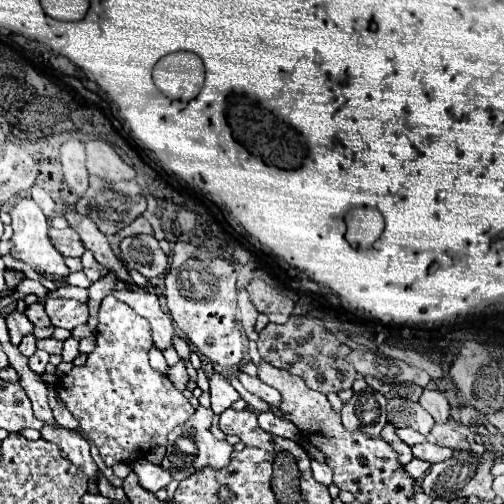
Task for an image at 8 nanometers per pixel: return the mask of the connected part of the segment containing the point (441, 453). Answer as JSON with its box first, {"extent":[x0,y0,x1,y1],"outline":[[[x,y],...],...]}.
{"extent":[412,442,454,464],"outline":[[[422,442],[422,444],[412,446],[412,454],[416,458],[420,458],[420,460],[426,460],[430,464],[436,464],[436,462],[442,462],[442,460],[452,458],[454,450],[452,448],[446,448],[446,446],[432,444],[432,442]]]}

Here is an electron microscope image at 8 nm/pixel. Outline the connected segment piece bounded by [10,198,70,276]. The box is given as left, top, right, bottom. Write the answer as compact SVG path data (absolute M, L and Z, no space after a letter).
M32 198L20 200L10 210L10 218L12 218L12 230L14 230L14 236L12 236L12 244L14 244L12 256L14 258L30 264L32 268L44 270L48 274L56 274L56 276L68 276L70 274L68 266L64 264L64 256L58 254L58 250L54 250L54 246L50 244L50 238L48 238L48 228L50 228L48 220L46 220L46 216L42 214L42 210L38 208L38 204Z

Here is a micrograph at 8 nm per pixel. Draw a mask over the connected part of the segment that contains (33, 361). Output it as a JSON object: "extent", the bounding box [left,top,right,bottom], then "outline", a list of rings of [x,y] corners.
{"extent":[30,350,48,374],"outline":[[[36,350],[34,356],[30,356],[30,368],[36,372],[36,374],[42,374],[46,364],[48,364],[48,352],[42,352],[42,350]]]}

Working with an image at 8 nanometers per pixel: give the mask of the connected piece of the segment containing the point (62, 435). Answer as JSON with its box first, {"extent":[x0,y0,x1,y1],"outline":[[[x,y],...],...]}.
{"extent":[40,424,98,494],"outline":[[[48,424],[40,430],[40,434],[42,434],[44,440],[54,442],[68,460],[72,460],[76,466],[82,468],[82,472],[86,472],[86,476],[90,476],[90,480],[88,480],[90,492],[98,494],[98,488],[94,488],[94,472],[98,468],[92,462],[88,440],[82,438],[80,434],[76,434],[74,430],[68,430],[68,428],[62,428],[62,426],[56,428],[56,426],[48,426]]]}

